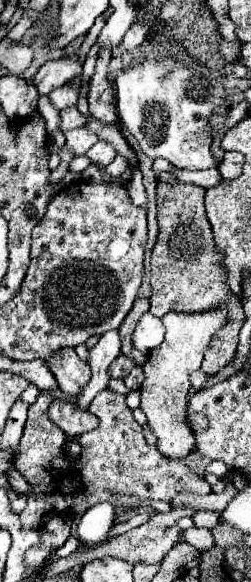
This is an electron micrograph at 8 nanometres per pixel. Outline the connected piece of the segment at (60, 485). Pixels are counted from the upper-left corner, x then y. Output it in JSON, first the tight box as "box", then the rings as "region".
{"box":[16,329,212,529],"region":[[[118,329],[100,335],[100,341],[90,349],[88,363],[92,367],[92,381],[76,397],[76,407],[88,409],[90,413],[94,413],[98,417],[98,427],[92,429],[90,433],[84,433],[78,439],[78,443],[82,445],[82,469],[80,469],[78,477],[72,477],[70,471],[64,471],[64,469],[60,471],[60,469],[52,467],[52,459],[60,455],[67,440],[66,435],[46,415],[48,405],[52,403],[54,397],[48,391],[40,391],[36,403],[30,407],[24,435],[20,441],[20,455],[16,459],[16,469],[32,485],[32,493],[28,495],[28,505],[20,513],[22,529],[32,529],[34,525],[42,527],[52,515],[74,513],[76,507],[82,503],[86,503],[86,507],[92,507],[100,501],[110,501],[116,507],[116,517],[120,517],[126,513],[126,509],[122,505],[118,505],[118,501],[110,495],[110,491],[134,495],[140,501],[160,499],[166,503],[170,503],[174,499],[174,495],[178,495],[182,491],[198,493],[198,495],[206,495],[212,491],[210,485],[202,477],[194,475],[186,467],[184,461],[166,459],[164,455],[160,455],[160,451],[156,447],[148,445],[144,439],[142,427],[134,421],[132,411],[124,401],[124,395],[106,389],[108,379],[110,379],[108,365],[118,355],[120,355]]]}

